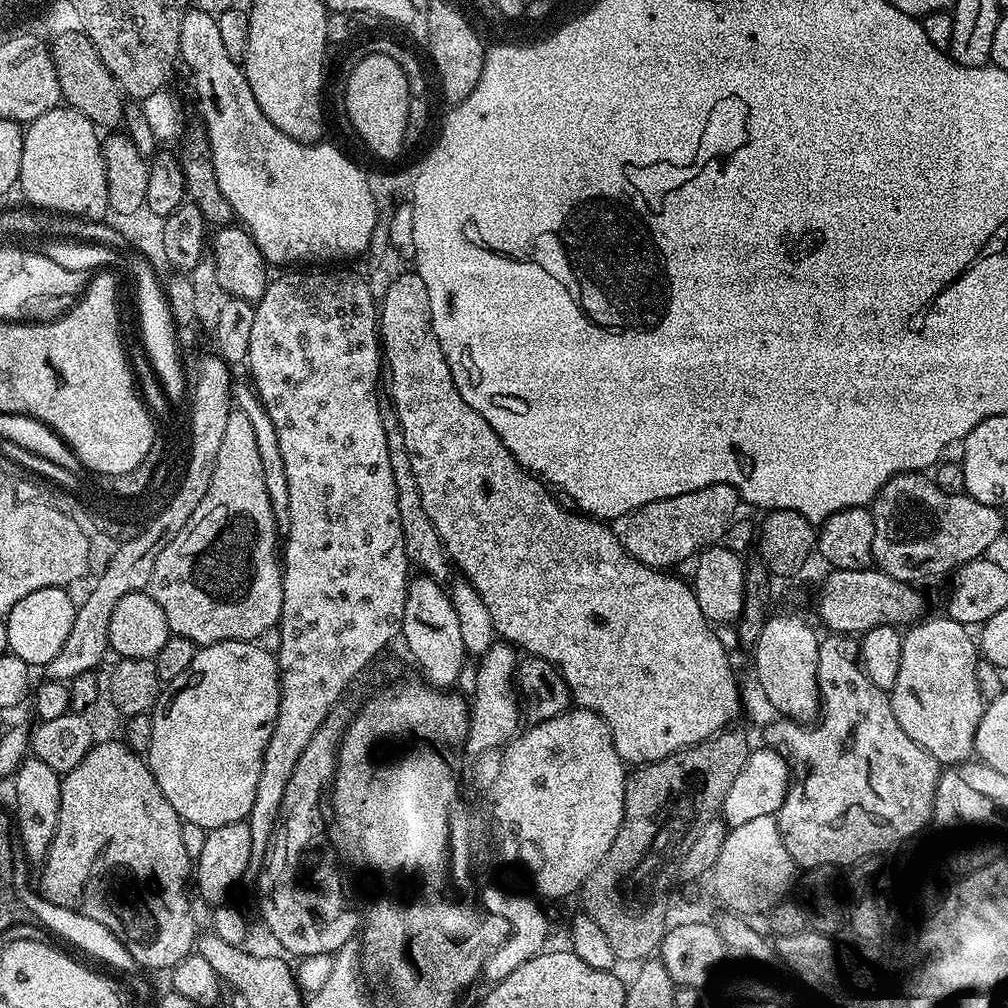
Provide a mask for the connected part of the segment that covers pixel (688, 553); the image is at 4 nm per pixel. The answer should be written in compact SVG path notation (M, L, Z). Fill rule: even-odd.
M711 484L702 490L690 490L690 494L678 494L674 498L658 498L658 502L646 502L638 510L629 512L623 521L622 543L633 560L651 568L672 570L675 564L719 545L724 532L737 519L736 507L741 507L740 493L728 484Z

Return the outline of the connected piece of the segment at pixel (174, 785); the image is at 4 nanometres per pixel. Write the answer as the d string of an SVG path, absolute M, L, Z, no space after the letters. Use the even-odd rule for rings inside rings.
M227 640L197 647L194 662L190 662L190 666L186 666L186 670L182 670L178 678L167 681L161 687L160 697L156 699L156 707L150 713L154 722L154 738L150 738L146 763L154 774L162 794L166 794L166 802L174 806L174 810L180 815L183 823L211 830L218 826L226 826L230 822L247 821L250 810L254 806L254 793L258 791L258 778L262 774L262 758L266 754L266 746L270 742L274 722L278 718L278 702L280 701L280 667L276 665L275 655L271 651L267 652L266 649L259 648L260 646L259 643L251 640Z

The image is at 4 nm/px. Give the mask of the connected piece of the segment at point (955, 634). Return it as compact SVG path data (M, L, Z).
M946 614L940 616L929 615L927 618L921 618L911 625L903 633L904 641L902 642L902 662L898 666L898 682L894 682L894 686L890 689L890 699L892 701L892 709L894 710L894 718L898 718L898 726L902 726L902 730L906 730L906 734L910 734L910 738L914 738L914 742L918 742L918 746L922 746L927 752L937 760L939 756L957 756L961 762L967 761L973 755L976 746L976 731L978 730L978 722L984 713L985 699L980 693L978 686L978 674L976 673L976 662L978 659L978 644L970 633L969 625L959 624L956 620L952 620Z

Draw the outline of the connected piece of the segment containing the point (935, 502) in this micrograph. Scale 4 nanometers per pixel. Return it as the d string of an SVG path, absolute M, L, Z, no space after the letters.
M899 472L880 487L870 505L874 517L872 564L894 578L909 582L924 580L927 576L940 576L943 572L948 574L966 562L981 559L1004 528L1001 509L986 506L967 494L946 494L946 490L937 486L935 479L928 477L927 480L924 476L927 475L920 472Z

